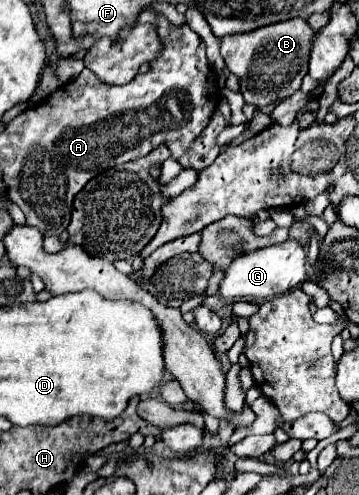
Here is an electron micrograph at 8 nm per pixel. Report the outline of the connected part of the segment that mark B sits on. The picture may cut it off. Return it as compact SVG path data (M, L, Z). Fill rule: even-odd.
M292 17L288 21L264 25L250 33L222 37L222 57L226 67L238 77L244 101L256 109L266 109L294 95L308 73L310 41L314 41L314 33L316 31L308 25L308 19Z

